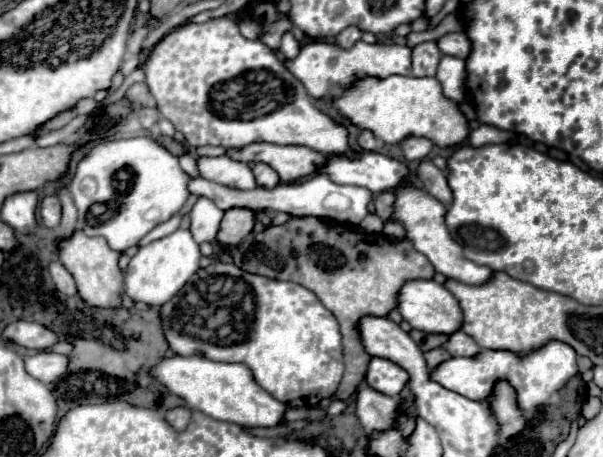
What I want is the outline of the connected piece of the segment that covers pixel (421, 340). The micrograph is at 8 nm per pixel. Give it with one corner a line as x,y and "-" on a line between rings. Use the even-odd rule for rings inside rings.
416,329
410,331
410,337
416,341
416,345
418,345
422,351
442,347
444,341
448,341
446,335
428,335
428,333
422,333
422,331
416,331

